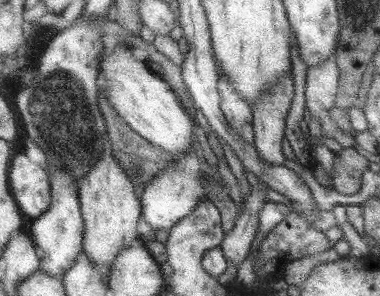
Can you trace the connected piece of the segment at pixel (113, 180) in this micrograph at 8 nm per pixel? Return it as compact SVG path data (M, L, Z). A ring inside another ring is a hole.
M113 152L103 155L93 171L81 181L80 197L86 218L85 251L98 268L112 270L112 262L124 248L130 248L138 237L136 225L140 221L140 201L134 195L134 188L128 173L118 165Z

